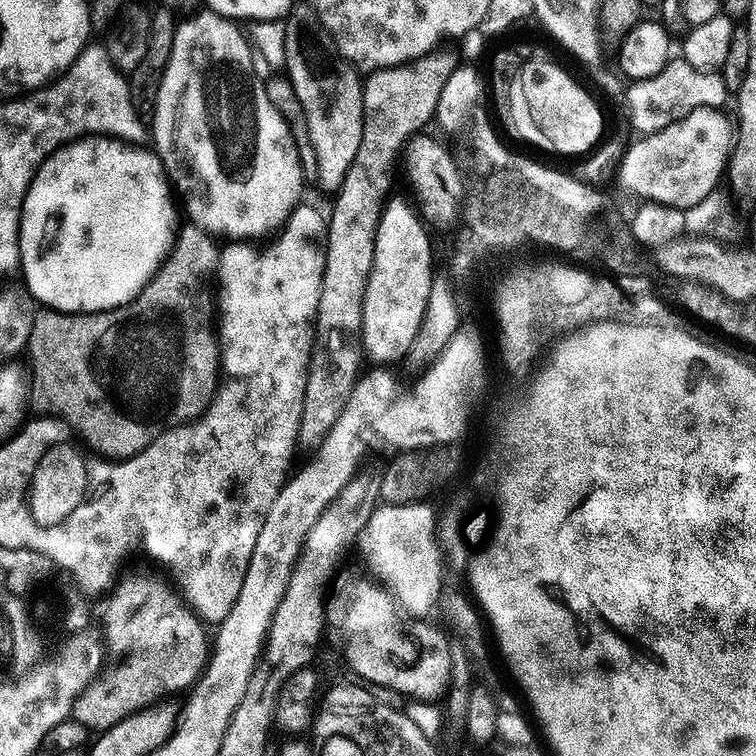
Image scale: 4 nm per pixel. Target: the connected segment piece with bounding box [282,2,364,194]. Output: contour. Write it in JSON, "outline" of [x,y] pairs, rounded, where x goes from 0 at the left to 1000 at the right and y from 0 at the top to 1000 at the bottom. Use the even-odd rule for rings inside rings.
{"outline":[[[405,3],[388,4],[386,13],[381,17],[376,32],[377,82],[373,90],[384,110],[388,111],[389,123],[393,124],[394,135],[398,138],[402,153],[399,169],[406,175],[407,190],[414,196],[418,210],[415,233],[423,242],[426,253],[443,257],[450,253],[452,241],[458,235],[458,225],[463,225],[468,214],[468,204],[474,204],[474,188],[479,188],[479,161],[481,160],[479,106],[472,91],[467,90],[459,79],[440,71],[440,60],[426,46],[418,17]]]}

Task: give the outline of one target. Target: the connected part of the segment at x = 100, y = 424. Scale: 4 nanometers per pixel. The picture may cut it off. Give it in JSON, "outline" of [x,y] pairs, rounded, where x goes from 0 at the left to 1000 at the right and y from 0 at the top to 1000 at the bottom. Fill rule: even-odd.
{"outline":[[[212,356],[206,360],[212,370],[201,372],[184,386],[169,402],[163,402],[159,407],[148,407],[143,413],[74,413],[70,407],[54,406],[44,421],[44,434],[40,437],[34,470],[42,475],[42,492],[40,487],[40,529],[49,540],[49,546],[63,553],[73,553],[81,561],[90,562],[97,573],[101,571],[123,593],[126,602],[132,606],[142,606],[144,610],[169,608],[177,601],[183,601],[194,590],[198,583],[212,575],[218,565],[217,544],[222,540],[228,524],[238,524],[242,519],[249,519],[254,508],[249,503],[259,503],[259,534],[261,541],[269,542],[275,538],[287,512],[288,503],[284,503],[288,487],[283,480],[283,460],[275,454],[283,450],[283,397],[267,389],[267,386],[212,386],[217,381],[217,360]]]}

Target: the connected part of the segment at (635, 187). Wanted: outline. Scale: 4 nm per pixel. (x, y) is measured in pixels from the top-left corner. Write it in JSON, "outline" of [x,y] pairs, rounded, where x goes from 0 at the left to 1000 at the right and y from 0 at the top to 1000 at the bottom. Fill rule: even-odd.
{"outline":[[[919,143],[913,146],[897,161],[881,167],[869,175],[848,179],[847,185],[836,185],[829,192],[829,201],[820,213],[817,239],[831,254],[847,259],[848,266],[880,270],[893,275],[910,276],[929,267],[942,254],[948,253],[950,242],[960,228],[964,206],[971,189],[971,164],[962,147],[950,143]]]}

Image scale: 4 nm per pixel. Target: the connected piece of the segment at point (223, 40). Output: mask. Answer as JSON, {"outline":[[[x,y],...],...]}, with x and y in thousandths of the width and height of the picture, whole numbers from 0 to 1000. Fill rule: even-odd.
{"outline":[[[265,13],[239,25],[233,33],[225,82],[214,98],[206,135],[198,149],[198,157],[201,157],[201,164],[198,159],[198,185],[200,180],[202,185],[200,189],[204,192],[206,205],[217,216],[217,226],[222,230],[226,247],[235,255],[237,263],[238,259],[243,263],[243,275],[250,286],[247,290],[276,312],[282,315],[298,312],[295,316],[302,320],[339,320],[343,319],[339,317],[343,312],[358,313],[366,304],[374,303],[384,283],[398,269],[397,258],[402,254],[402,234],[405,234],[403,222],[397,216],[396,198],[388,175],[373,151],[357,138],[349,118],[351,107],[333,97],[333,77],[336,79],[336,69],[328,49],[303,22],[287,21],[279,13]]]}

